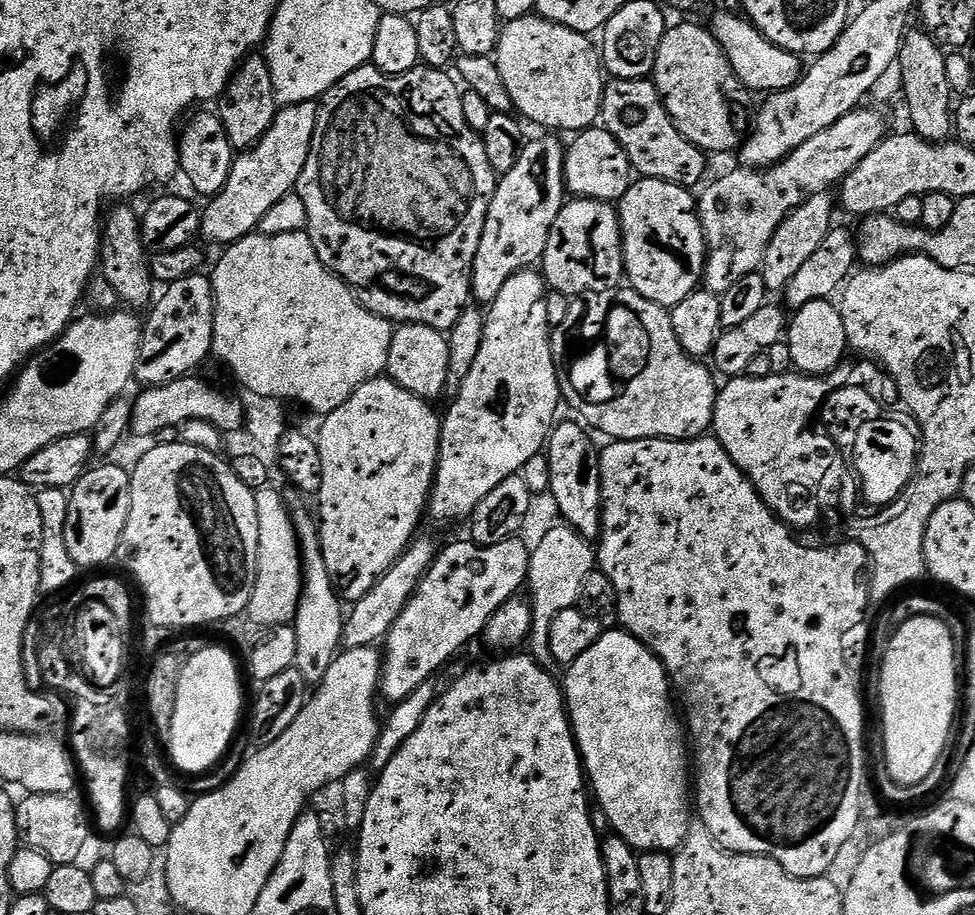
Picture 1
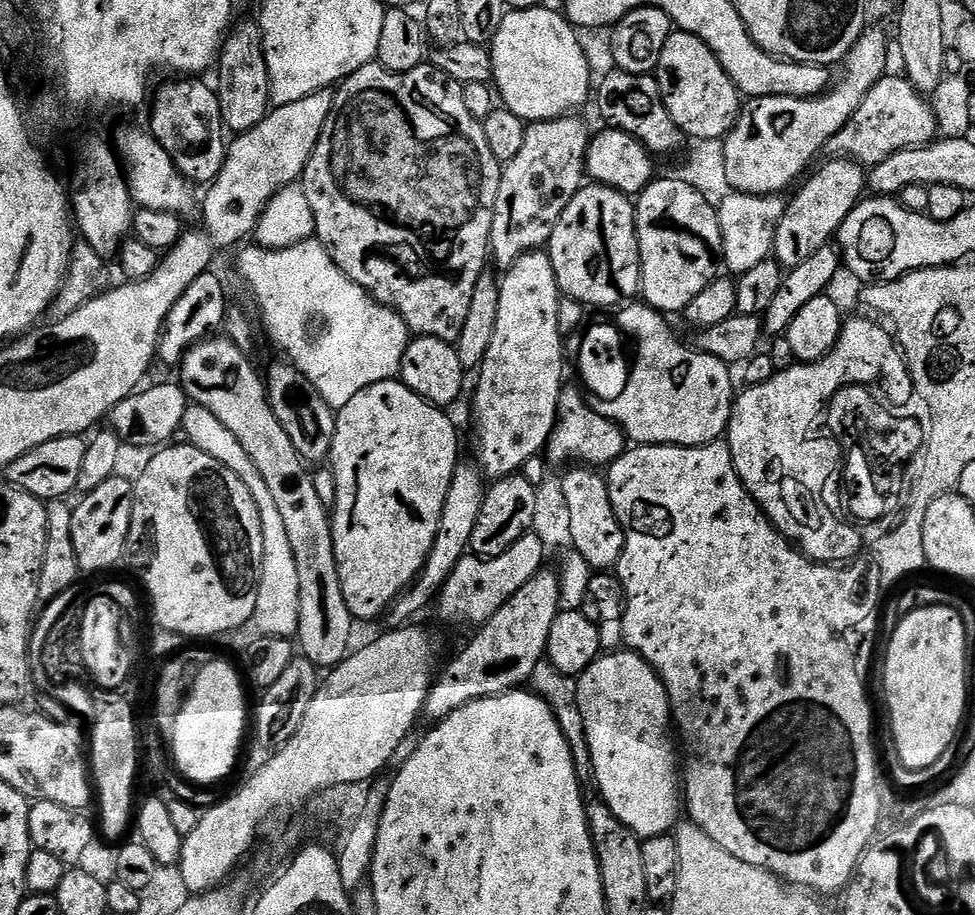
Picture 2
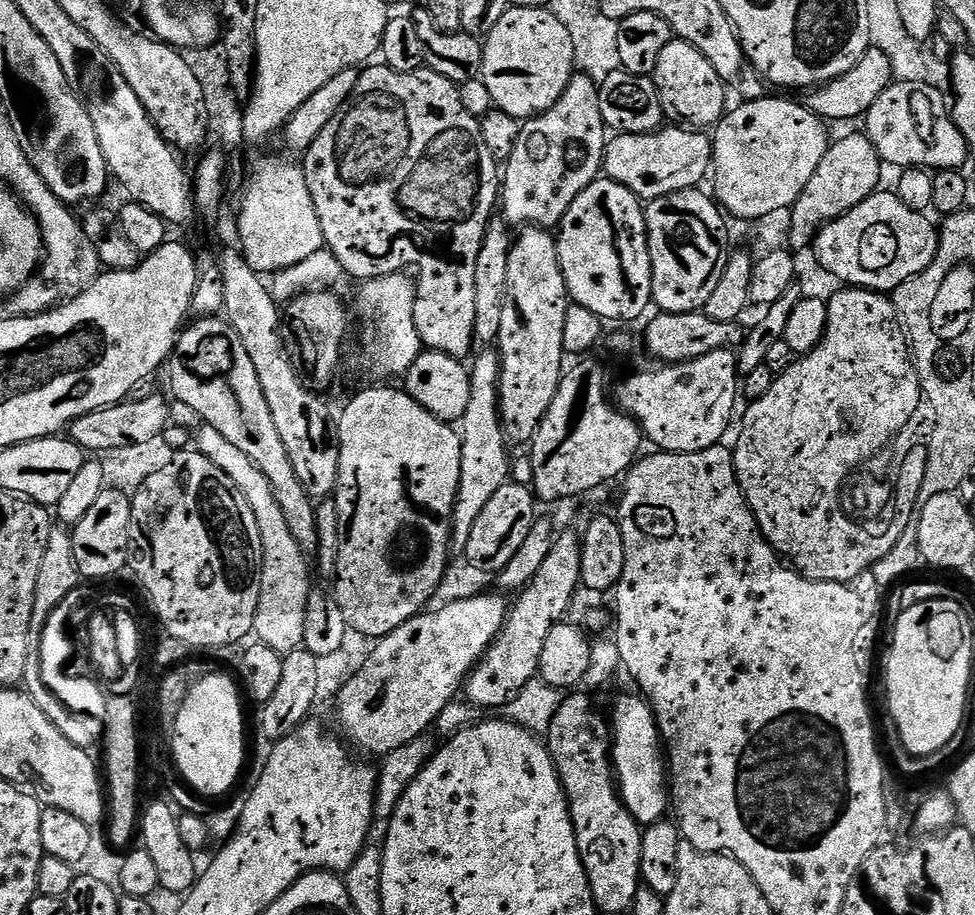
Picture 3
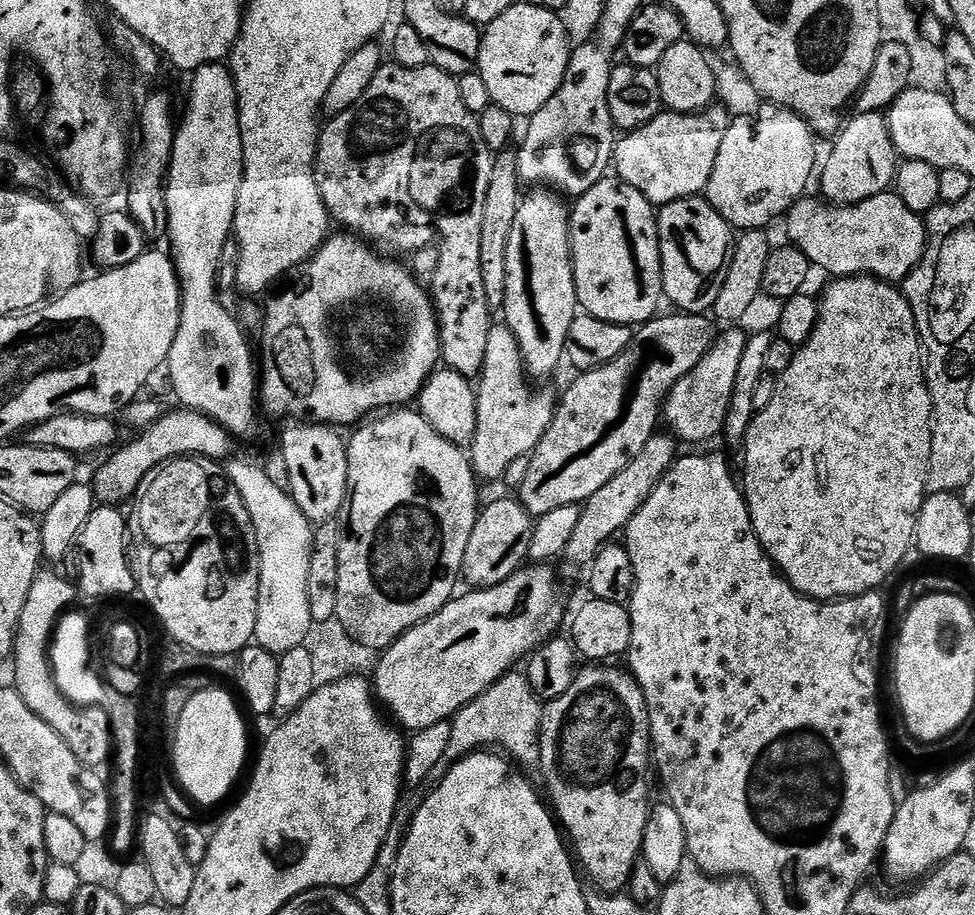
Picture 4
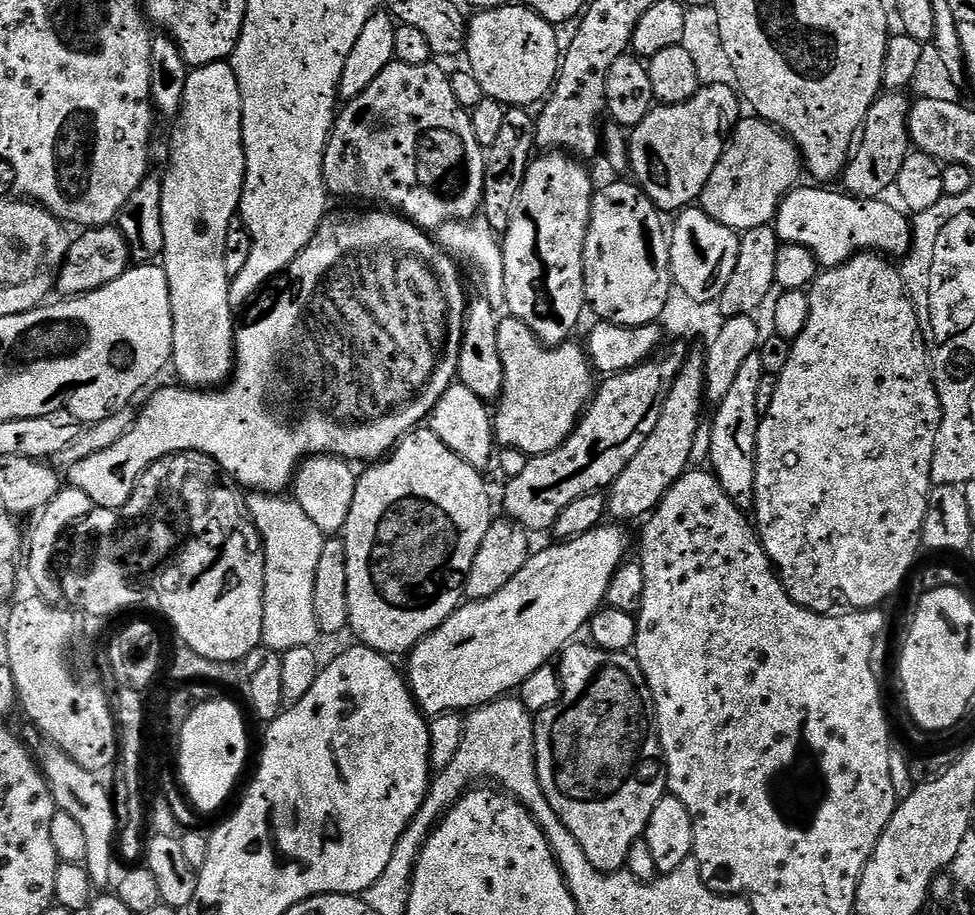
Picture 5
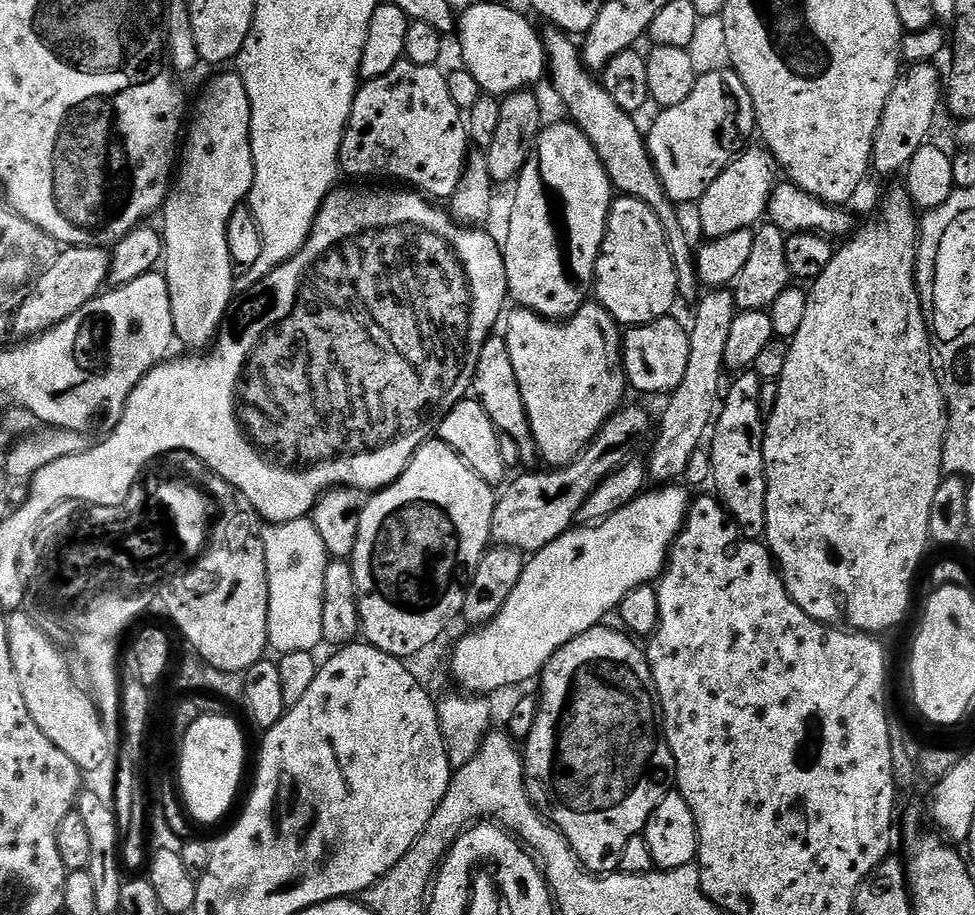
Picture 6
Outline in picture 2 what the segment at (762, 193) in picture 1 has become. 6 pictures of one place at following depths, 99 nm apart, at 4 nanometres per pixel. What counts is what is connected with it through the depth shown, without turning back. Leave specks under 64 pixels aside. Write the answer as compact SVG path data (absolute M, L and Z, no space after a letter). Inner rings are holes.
M884 75L866 94L858 110L854 110L850 122L846 122L846 126L842 126L842 130L838 130L838 134L830 138L827 151L832 152L833 157L853 160L861 166L871 166L890 158L890 154L898 154L907 148L921 148L923 144L931 144L937 136L936 118L931 103L917 92L903 75ZM729 191L716 208L722 230L723 267L739 278L746 270L754 270L761 262L772 256L772 239L778 230L778 222L784 213L786 200L783 195L751 196L745 192Z

